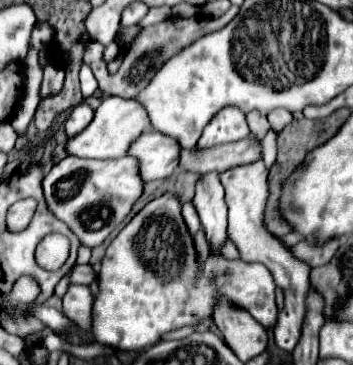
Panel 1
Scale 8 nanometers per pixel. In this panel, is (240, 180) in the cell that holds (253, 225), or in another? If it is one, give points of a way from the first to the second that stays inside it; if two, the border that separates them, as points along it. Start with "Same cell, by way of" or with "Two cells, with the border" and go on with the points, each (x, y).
Same cell, by way of (243, 224)

